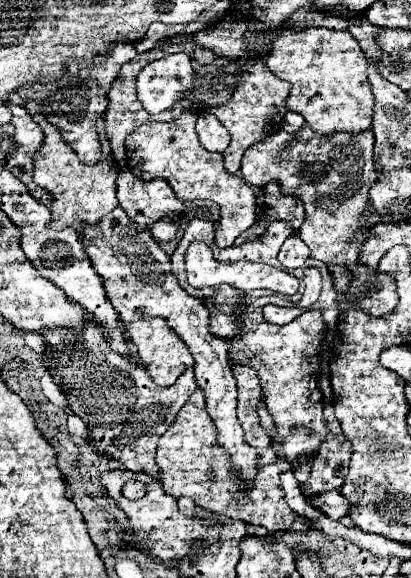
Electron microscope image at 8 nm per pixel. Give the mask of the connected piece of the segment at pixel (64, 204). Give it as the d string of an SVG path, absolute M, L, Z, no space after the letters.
M33 115L33 119L39 123L41 131L45 133L41 147L33 155L33 181L37 187L45 189L53 197L53 201L49 205L49 211L51 211L49 227L59 229L59 231L65 227L71 227L77 233L81 233L85 225L91 225L91 227L99 225L101 217L105 217L109 211L113 211L117 207L115 177L119 173L119 165L113 159L103 119L97 121L97 133L99 133L99 139L103 145L103 157L93 167L87 167L79 161L79 157L73 153L73 149L69 145L65 145L61 133L57 129L53 129L53 125L49 125L45 121L45 117Z

